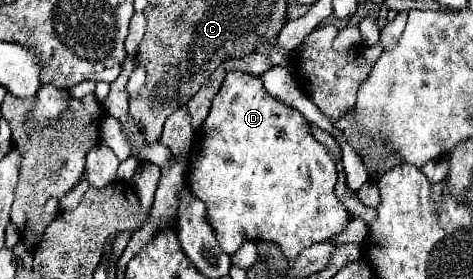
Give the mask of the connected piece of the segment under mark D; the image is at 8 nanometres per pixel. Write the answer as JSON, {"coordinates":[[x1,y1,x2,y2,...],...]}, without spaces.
{"coordinates":[[230,71,224,77,206,121,194,133,186,183,206,203,208,221,228,255,234,255,244,239,252,239,278,243,282,253,292,261,304,247,334,237,350,221,350,213,334,193,336,163,328,155,328,149,314,139,304,115,268,95,258,75,242,71]]}

